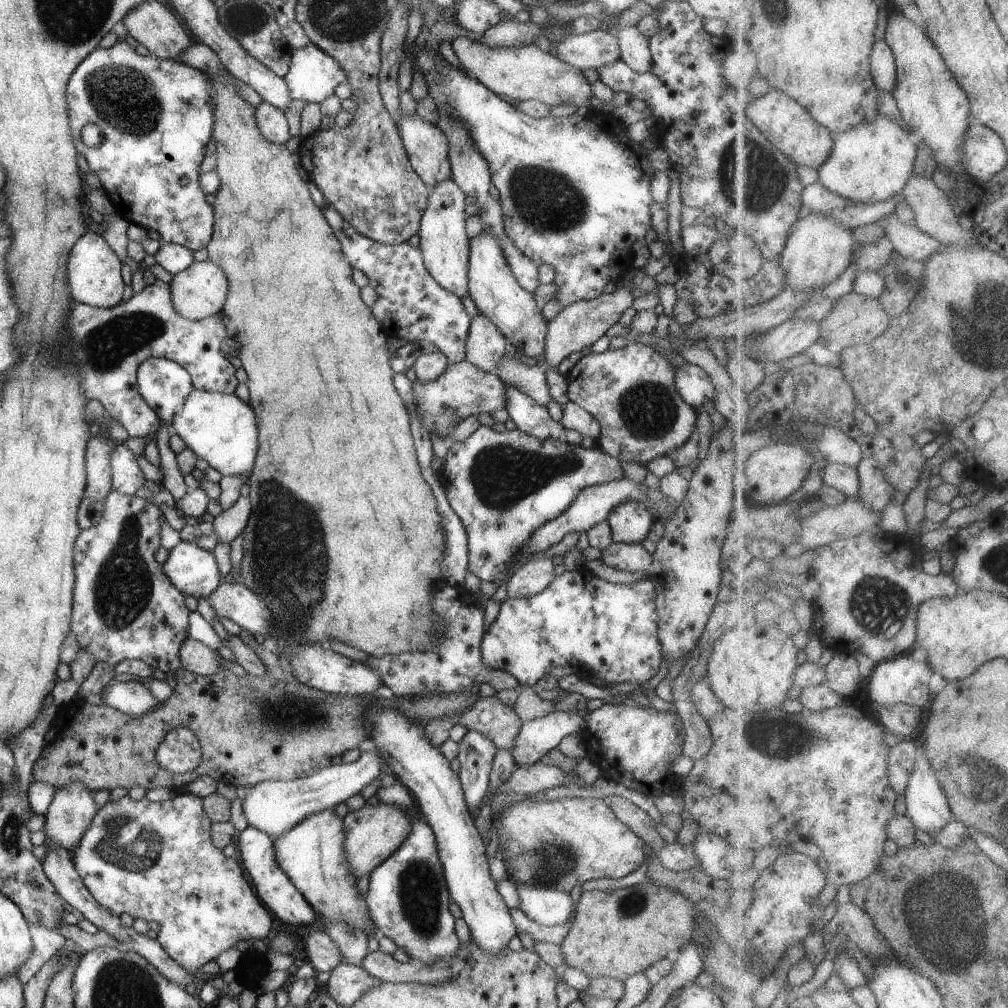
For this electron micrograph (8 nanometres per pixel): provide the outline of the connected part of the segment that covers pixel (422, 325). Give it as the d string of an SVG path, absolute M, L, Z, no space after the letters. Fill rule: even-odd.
M328 204L321 211L340 241L348 264L354 271L363 272L368 277L369 285L374 288L377 298L370 310L382 325L384 334L388 338L404 338L414 344L428 340L446 356L449 364L463 361L470 316L462 305L462 299L444 290L432 278L424 264L421 248L412 246L408 241L397 245L377 243L361 235L333 206Z

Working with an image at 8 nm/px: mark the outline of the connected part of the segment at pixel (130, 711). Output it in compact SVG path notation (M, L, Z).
M113 679L102 690L102 698L109 707L118 709L131 717L151 713L159 705L152 692L137 681L118 682Z

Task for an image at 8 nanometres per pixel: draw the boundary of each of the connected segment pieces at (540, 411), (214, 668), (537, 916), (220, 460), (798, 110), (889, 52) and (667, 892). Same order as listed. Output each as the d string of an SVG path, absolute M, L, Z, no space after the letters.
M508 383L503 385L504 394L507 394L506 408L510 416L510 426L540 440L564 439L565 427L550 417L546 407L536 404L531 396L519 388Z
M188 637L181 645L180 660L187 671L208 677L215 675L220 668L223 668L218 660L217 651L203 642Z
M515 882L520 897L519 909L533 921L545 927L568 923L574 912L570 893L558 887Z
M192 389L171 424L176 435L182 438L198 459L204 459L210 467L224 475L249 478L259 444L256 416L248 403L234 394Z
M761 87L747 113L772 142L799 165L820 170L832 158L836 135L827 126L820 124L799 100L787 92Z
M887 39L875 44L873 52L873 75L884 93L894 93L899 83L899 64L894 49Z
M645 879L643 882L626 887L624 889L615 889L611 891L583 891L579 904L576 904L576 915L574 916L574 922L571 922L570 930L561 942L561 956L565 960L565 964L568 967L578 969L579 971L585 972L591 979L596 977L604 977L607 979L617 980L624 982L629 976L643 973L649 966L652 966L655 962L662 960L664 957L672 955L675 956L681 946L684 943L691 942L694 938L696 928L696 914L700 911L688 898L682 896L681 893L655 885L652 881Z

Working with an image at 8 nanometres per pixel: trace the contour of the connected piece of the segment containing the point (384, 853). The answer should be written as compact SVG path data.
M379 801L376 806L366 804L357 810L349 810L343 818L345 824L344 850L347 863L353 870L353 875L360 878L370 874L379 864L382 864L411 833L413 820L407 810L398 805Z

